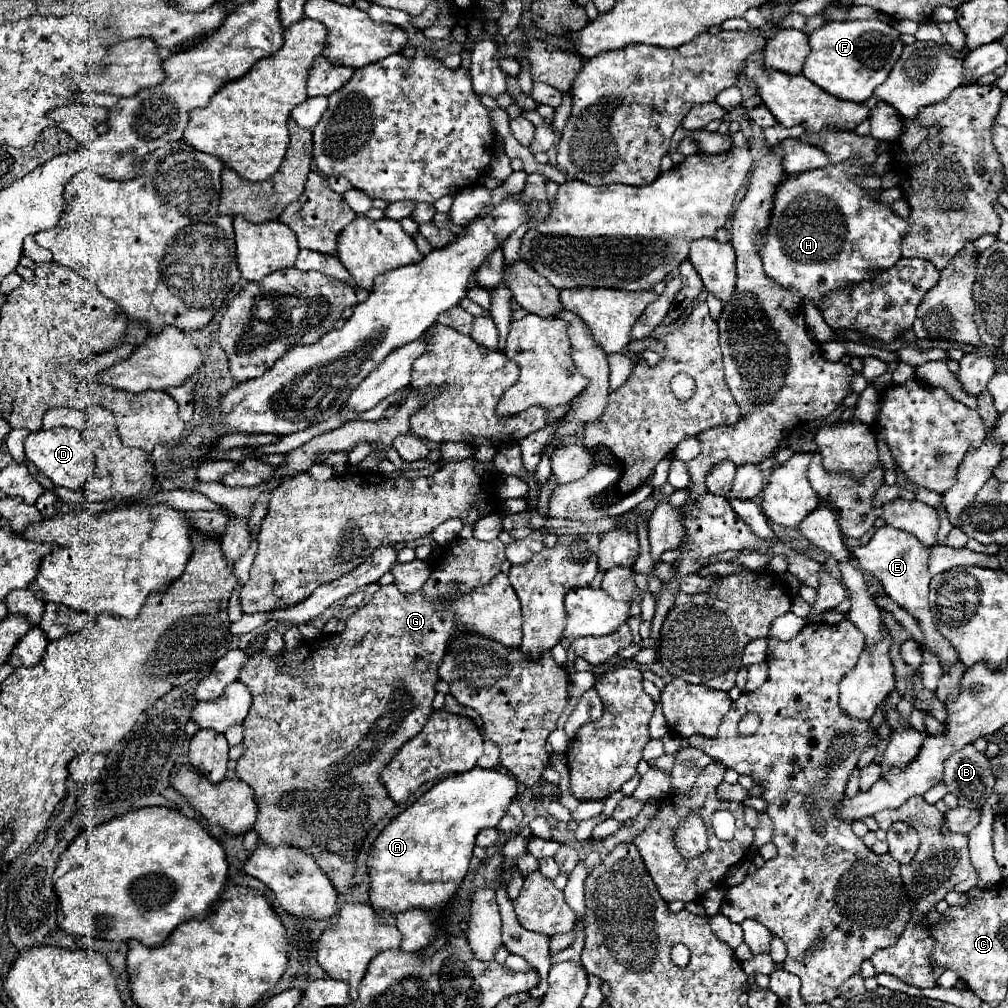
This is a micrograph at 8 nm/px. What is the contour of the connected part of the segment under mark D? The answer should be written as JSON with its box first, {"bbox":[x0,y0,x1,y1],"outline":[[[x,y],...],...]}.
{"bbox":[25,428,95,490],"outline":[[[51,428],[29,434],[25,440],[25,456],[31,460],[55,486],[63,486],[69,490],[81,490],[87,478],[95,470],[95,456],[89,450],[83,436],[73,428]]]}

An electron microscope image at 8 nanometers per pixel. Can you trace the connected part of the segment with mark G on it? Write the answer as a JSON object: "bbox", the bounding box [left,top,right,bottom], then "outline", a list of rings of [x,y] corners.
{"bbox":[235,574,521,892],"outline":[[[497,574],[489,584],[477,586],[471,592],[467,592],[465,586],[455,584],[451,594],[453,594],[451,600],[449,598],[439,598],[439,602],[431,602],[431,600],[425,598],[423,590],[417,590],[415,594],[401,594],[395,584],[379,586],[379,590],[373,594],[371,602],[365,604],[363,608],[357,608],[347,618],[347,628],[341,634],[323,634],[323,636],[313,638],[313,640],[303,640],[295,650],[281,650],[277,656],[269,656],[267,650],[259,650],[241,668],[239,682],[249,686],[249,692],[253,696],[253,706],[251,706],[251,710],[249,710],[245,722],[243,722],[243,728],[245,728],[245,736],[243,736],[245,752],[237,760],[235,772],[237,772],[239,780],[247,782],[255,790],[255,798],[257,798],[257,806],[259,806],[259,816],[257,816],[257,822],[255,822],[255,830],[257,830],[259,838],[263,838],[269,844],[291,842],[293,846],[299,846],[305,852],[313,854],[317,864],[321,866],[321,870],[331,878],[337,892],[347,892],[353,886],[351,874],[355,870],[355,858],[357,858],[359,846],[363,844],[367,832],[395,806],[395,802],[387,796],[387,790],[381,786],[379,776],[381,776],[381,770],[389,764],[389,758],[393,758],[393,754],[409,738],[417,736],[421,732],[421,726],[425,726],[425,722],[429,720],[429,714],[433,712],[433,696],[437,694],[435,684],[439,682],[437,668],[439,668],[439,662],[445,658],[449,642],[453,642],[453,638],[459,632],[475,632],[475,634],[479,634],[483,638],[489,638],[493,642],[501,642],[507,648],[519,648],[521,646],[521,606],[519,606],[519,598],[517,598],[513,586],[509,584],[507,574]]]}

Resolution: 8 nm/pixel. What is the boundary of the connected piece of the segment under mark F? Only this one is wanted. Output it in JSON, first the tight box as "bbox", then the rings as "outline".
{"bbox":[801,20,903,102],"outline":[[[883,20],[827,22],[827,26],[809,34],[809,46],[811,52],[801,74],[827,94],[851,102],[865,102],[871,98],[873,90],[885,82],[903,50],[901,34]]]}

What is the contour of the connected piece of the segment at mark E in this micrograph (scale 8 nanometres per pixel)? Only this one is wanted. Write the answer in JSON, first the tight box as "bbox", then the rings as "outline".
{"bbox":[853,526,957,672],"outline":[[[881,526],[873,538],[867,542],[867,546],[857,546],[853,548],[853,556],[859,562],[861,570],[867,570],[871,576],[875,576],[887,596],[897,602],[897,606],[901,606],[903,610],[907,610],[909,614],[913,614],[913,618],[917,618],[917,624],[921,626],[921,632],[925,634],[925,648],[933,650],[933,654],[937,654],[941,658],[941,668],[943,672],[951,670],[957,664],[957,652],[953,652],[953,646],[941,638],[931,610],[929,610],[929,582],[931,582],[931,574],[929,574],[929,546],[917,542],[917,538],[913,538],[913,534],[897,530],[893,526]]]}

